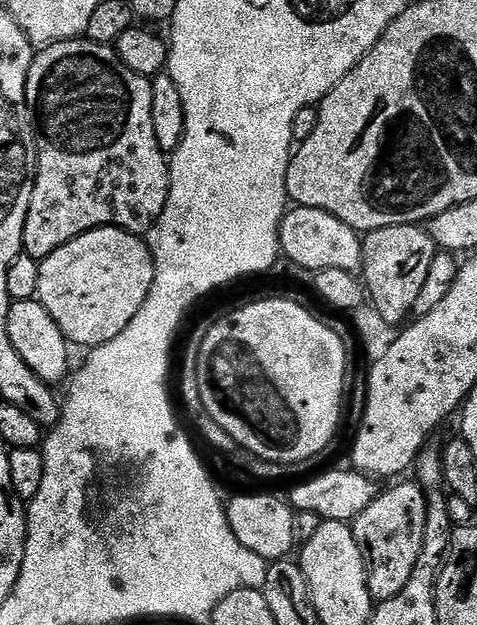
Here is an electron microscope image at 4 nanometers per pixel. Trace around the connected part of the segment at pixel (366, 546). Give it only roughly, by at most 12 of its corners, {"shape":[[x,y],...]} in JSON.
{"shape":[[414,480],[376,492],[355,538],[376,602],[409,583],[425,539]]}

